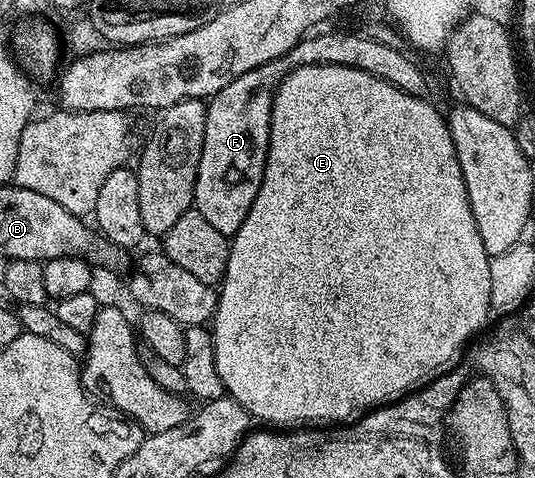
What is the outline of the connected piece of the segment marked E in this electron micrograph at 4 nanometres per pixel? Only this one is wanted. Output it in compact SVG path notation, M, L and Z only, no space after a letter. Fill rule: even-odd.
M307 63L301 67L294 67L284 80L276 86L276 93L272 96L272 112L270 113L270 141L268 142L268 156L264 166L262 185L258 189L258 197L254 197L254 205L250 205L250 213L246 221L238 229L238 233L231 236L228 249L228 264L224 278L218 284L216 297L216 311L210 320L212 344L214 345L214 361L218 369L218 377L222 377L225 392L246 409L253 420L264 425L300 425L296 423L320 423L316 425L344 425L349 421L360 419L365 413L399 400L409 392L415 391L421 385L428 383L441 369L447 368L453 362L456 354L463 352L469 346L473 337L479 336L485 330L484 322L490 316L490 256L486 253L486 245L482 245L482 236L478 234L478 225L474 221L474 213L470 209L470 197L466 193L466 181L462 177L462 165L458 165L458 153L454 149L454 141L450 137L448 120L434 104L428 103L427 98L411 96L410 93L396 88L393 84L371 75L363 66L348 67L344 63Z

